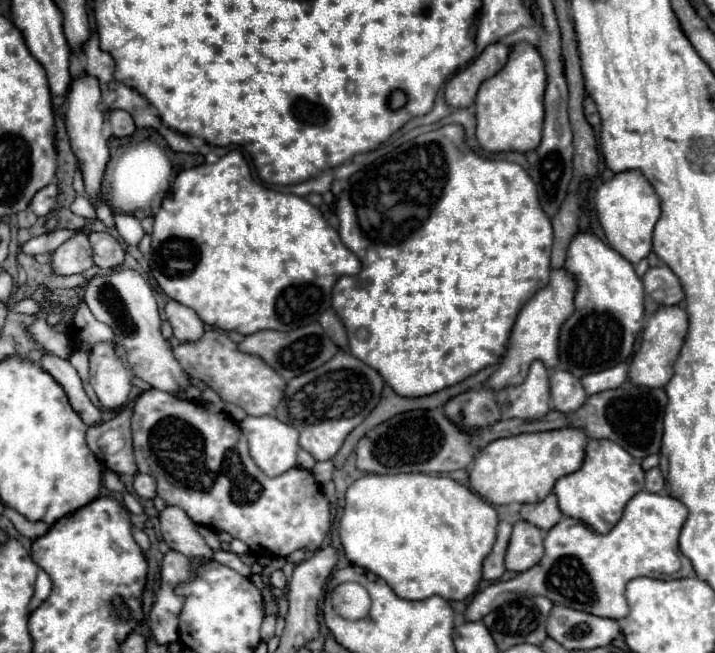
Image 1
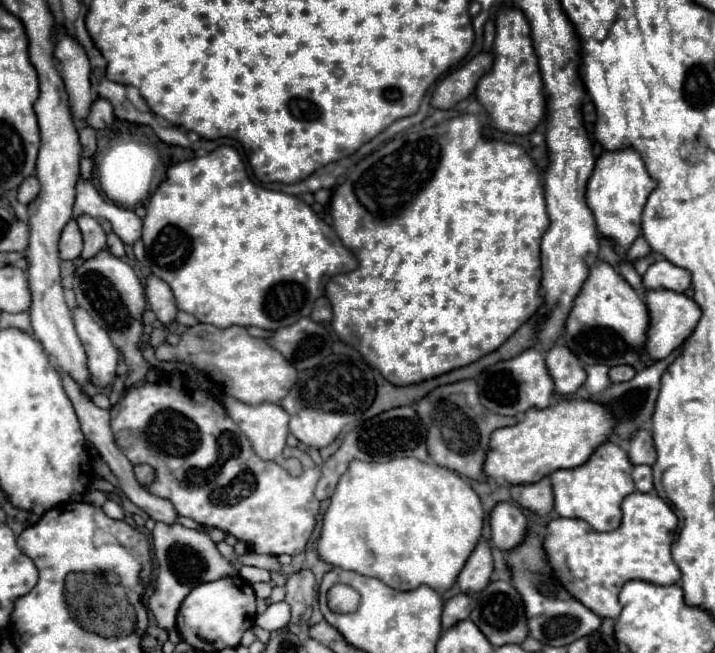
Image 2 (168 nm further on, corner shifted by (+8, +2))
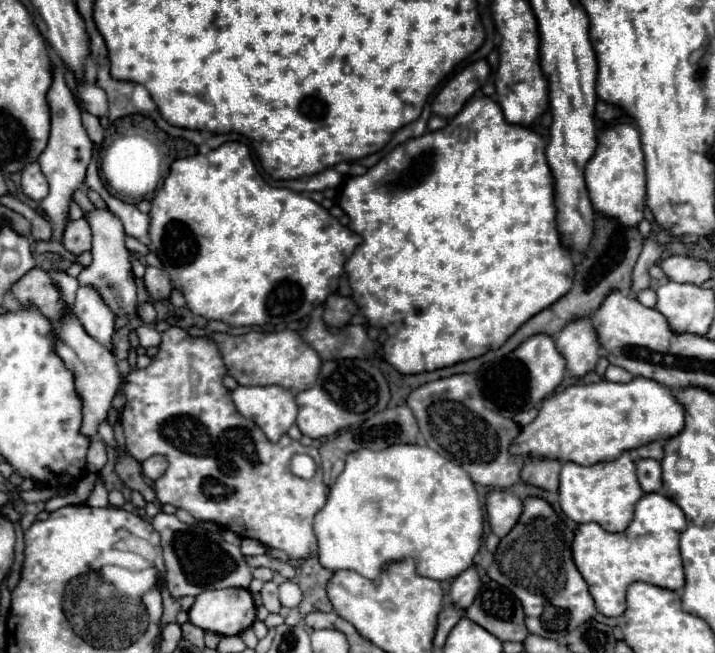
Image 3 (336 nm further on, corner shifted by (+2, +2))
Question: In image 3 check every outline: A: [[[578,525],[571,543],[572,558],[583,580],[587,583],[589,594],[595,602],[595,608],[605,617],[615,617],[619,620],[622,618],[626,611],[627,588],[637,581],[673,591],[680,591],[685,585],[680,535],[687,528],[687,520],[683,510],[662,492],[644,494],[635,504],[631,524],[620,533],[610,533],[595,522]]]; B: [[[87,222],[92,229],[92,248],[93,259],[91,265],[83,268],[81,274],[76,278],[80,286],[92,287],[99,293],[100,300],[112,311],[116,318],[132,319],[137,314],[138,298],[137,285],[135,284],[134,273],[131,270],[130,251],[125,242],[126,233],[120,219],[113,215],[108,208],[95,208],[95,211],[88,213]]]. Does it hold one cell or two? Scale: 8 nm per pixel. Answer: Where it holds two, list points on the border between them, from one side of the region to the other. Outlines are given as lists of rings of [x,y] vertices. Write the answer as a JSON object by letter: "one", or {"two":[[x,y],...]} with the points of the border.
{"A":"one","B":"one"}

